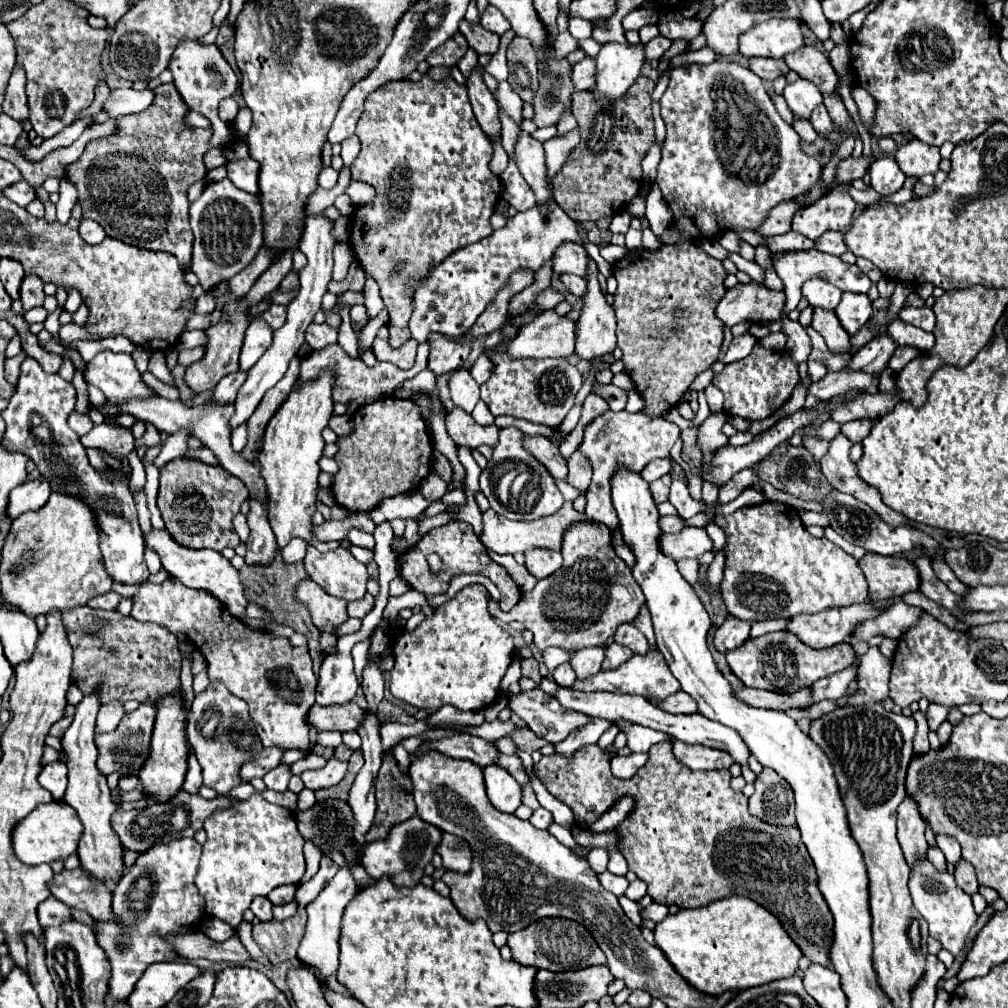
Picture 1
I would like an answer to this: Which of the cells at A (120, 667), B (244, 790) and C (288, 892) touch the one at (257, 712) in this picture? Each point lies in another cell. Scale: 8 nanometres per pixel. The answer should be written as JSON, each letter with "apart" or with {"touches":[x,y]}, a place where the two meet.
{"A":{"touches":[154,623]},"B":"apart","C":"apart"}

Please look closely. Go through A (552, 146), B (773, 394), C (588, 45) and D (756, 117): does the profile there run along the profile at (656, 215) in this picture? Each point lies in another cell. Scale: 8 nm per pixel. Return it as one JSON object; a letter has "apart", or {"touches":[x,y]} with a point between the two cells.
{"A":"apart","B":"apart","C":"apart","D":{"touches":[666,205]}}

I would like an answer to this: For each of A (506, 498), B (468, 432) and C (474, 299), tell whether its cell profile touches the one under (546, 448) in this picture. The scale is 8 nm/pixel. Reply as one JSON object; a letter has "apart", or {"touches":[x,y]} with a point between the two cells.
{"A":{"touches":[537,459]},"B":"apart","C":"apart"}

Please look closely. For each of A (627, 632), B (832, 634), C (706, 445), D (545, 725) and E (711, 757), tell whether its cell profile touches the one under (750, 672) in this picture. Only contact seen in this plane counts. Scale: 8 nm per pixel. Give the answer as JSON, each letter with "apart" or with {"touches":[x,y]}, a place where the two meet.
{"A":"apart","B":{"touches":[809,645]},"C":"apart","D":"apart","E":"apart"}

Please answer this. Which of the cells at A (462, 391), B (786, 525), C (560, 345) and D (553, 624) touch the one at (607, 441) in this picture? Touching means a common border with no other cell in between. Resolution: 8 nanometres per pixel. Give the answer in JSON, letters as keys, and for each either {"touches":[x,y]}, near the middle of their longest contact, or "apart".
{"A":"apart","B":"apart","C":"apart","D":{"touches":[603,523]}}

